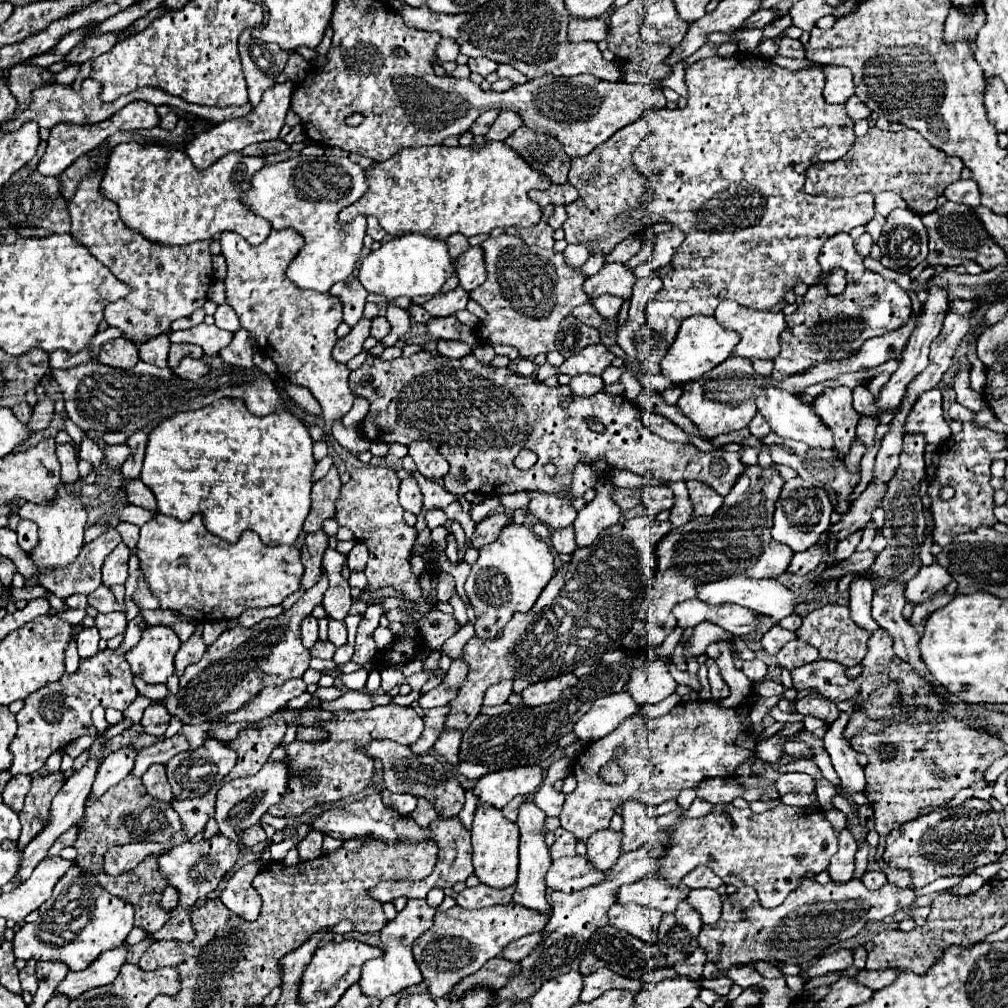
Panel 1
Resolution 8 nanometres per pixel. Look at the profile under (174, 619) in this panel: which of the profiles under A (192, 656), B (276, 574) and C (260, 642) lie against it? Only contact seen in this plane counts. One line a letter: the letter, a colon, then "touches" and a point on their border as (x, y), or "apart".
A: touches (191, 635)
B: touches (179, 614)
C: apart

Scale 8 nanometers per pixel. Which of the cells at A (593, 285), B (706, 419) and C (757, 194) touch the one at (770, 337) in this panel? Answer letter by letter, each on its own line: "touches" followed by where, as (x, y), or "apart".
A: apart
B: touches (739, 356)
C: touches (739, 305)

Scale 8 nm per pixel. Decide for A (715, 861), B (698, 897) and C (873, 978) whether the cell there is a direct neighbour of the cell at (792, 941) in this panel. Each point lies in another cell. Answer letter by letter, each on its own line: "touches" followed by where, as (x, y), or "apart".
A: touches (761, 903)
B: touches (719, 917)
C: apart

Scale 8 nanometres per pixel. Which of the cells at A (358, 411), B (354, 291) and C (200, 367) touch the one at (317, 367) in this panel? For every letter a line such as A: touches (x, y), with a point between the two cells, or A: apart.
A: touches (349, 409)
B: touches (340, 301)
C: apart

